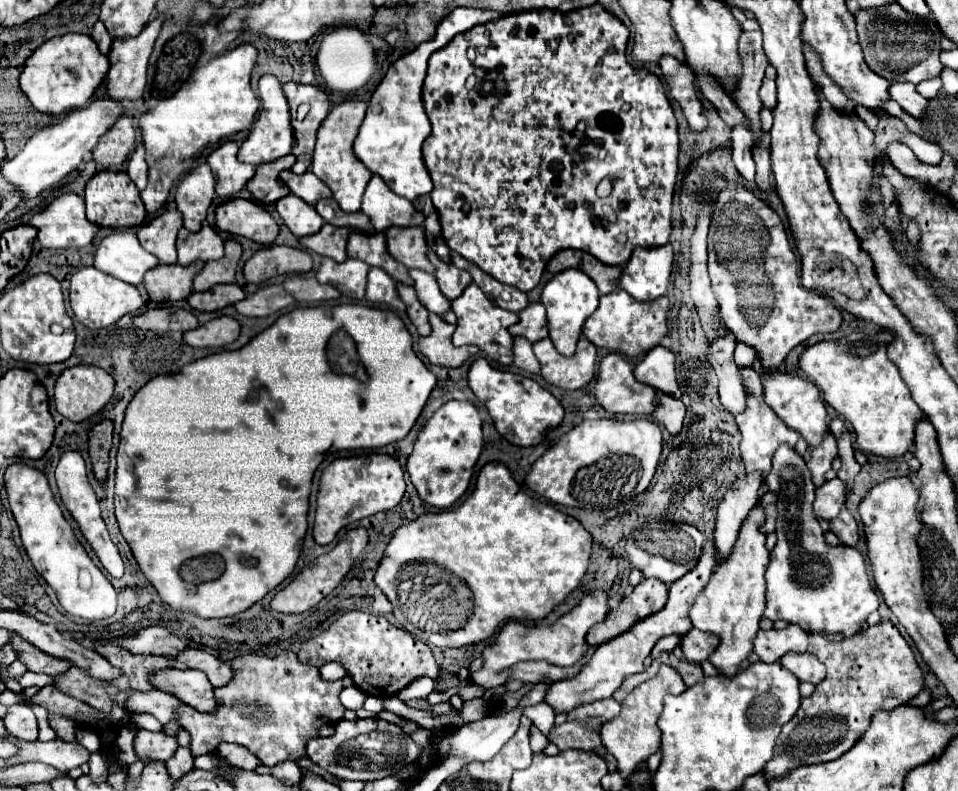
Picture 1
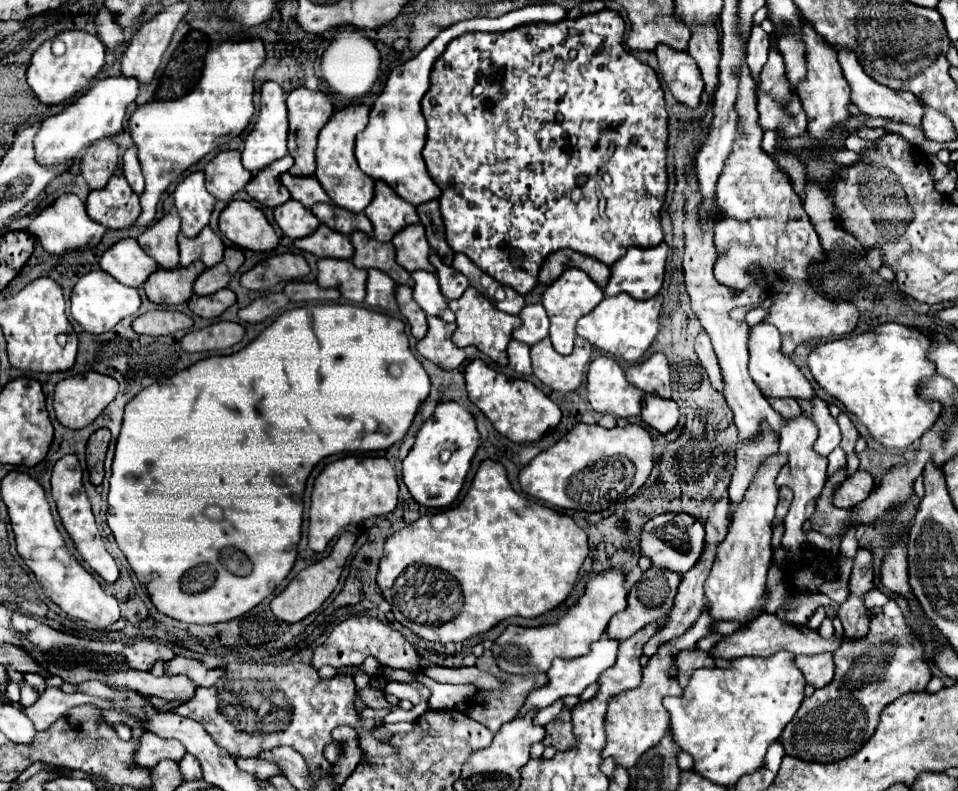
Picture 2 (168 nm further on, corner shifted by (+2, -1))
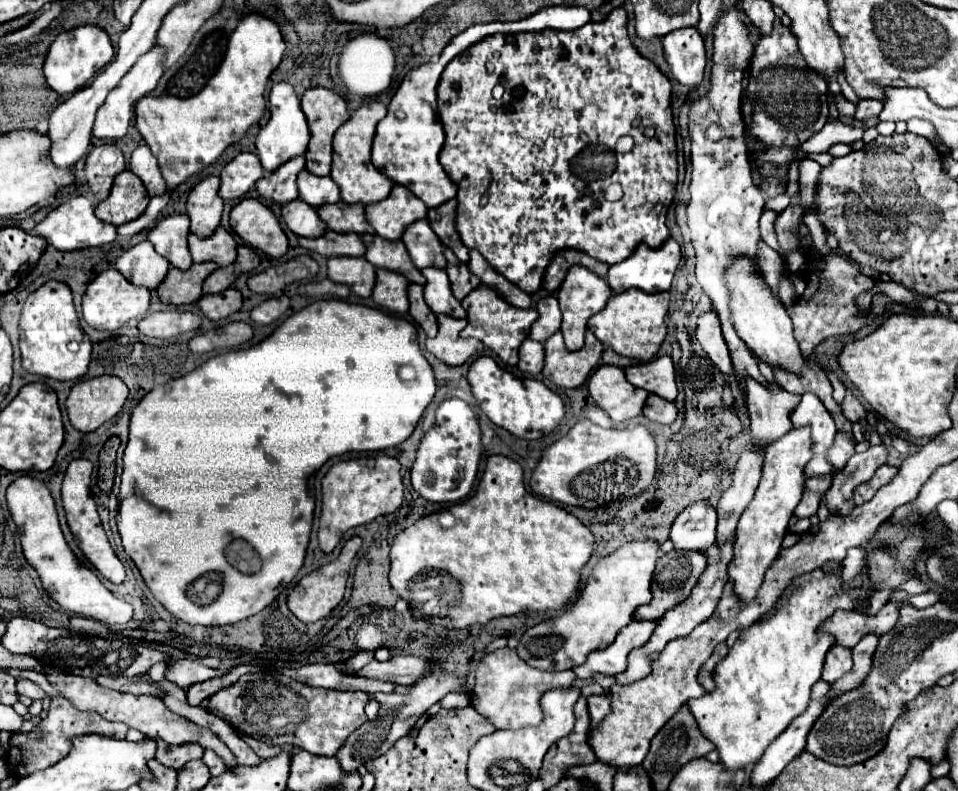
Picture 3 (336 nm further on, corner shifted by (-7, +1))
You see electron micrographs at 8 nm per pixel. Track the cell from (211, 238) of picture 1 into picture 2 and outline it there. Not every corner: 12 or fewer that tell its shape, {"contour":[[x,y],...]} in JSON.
{"contour":[[206,226],[196,238],[180,234],[180,266],[222,260],[224,242]]}

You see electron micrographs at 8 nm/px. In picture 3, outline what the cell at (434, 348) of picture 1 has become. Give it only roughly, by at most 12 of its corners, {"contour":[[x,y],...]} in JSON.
{"contour":[[439,314],[439,334],[425,348],[449,366],[475,354],[459,336],[467,320]]}

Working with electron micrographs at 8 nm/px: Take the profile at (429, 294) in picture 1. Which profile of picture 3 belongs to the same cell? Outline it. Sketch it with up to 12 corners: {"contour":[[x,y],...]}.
{"contour":[[421,270],[427,278],[425,300],[435,314],[465,318],[453,296],[447,272]]}

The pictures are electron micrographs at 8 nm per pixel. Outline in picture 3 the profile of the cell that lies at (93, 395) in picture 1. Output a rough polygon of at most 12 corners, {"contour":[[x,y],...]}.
{"contour":[[117,376],[79,382],[69,420],[93,432],[121,412],[129,390]]}

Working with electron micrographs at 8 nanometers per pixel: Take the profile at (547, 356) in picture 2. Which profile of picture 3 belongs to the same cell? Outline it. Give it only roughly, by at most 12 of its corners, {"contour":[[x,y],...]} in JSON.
{"contour":[[587,330],[581,350],[563,334],[545,342],[543,376],[579,388],[599,364],[603,344]]}

